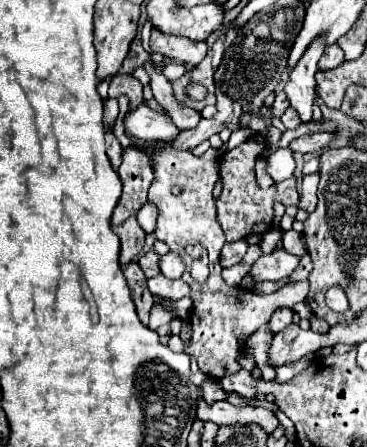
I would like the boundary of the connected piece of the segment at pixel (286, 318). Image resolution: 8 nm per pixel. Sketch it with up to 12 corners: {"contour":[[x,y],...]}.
{"contour":[[276,309],[270,317],[272,333],[278,333],[292,323],[294,311]]}

